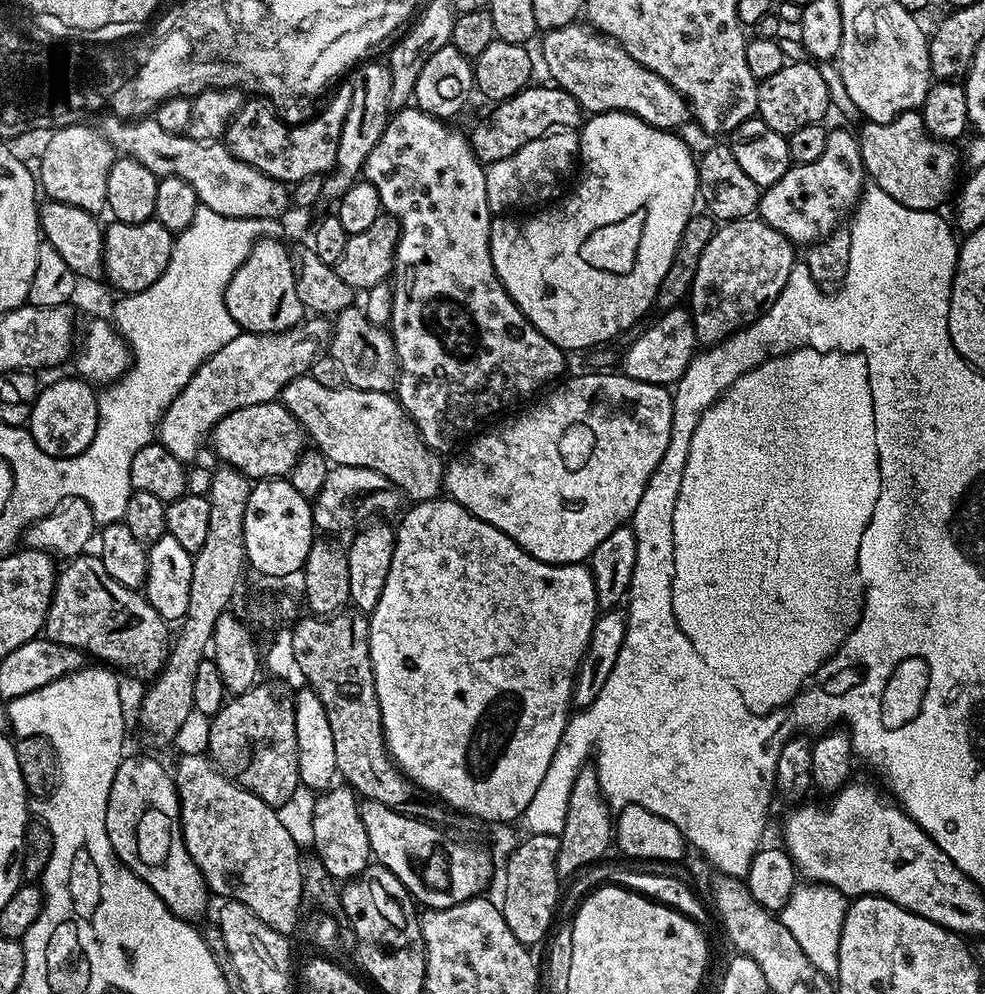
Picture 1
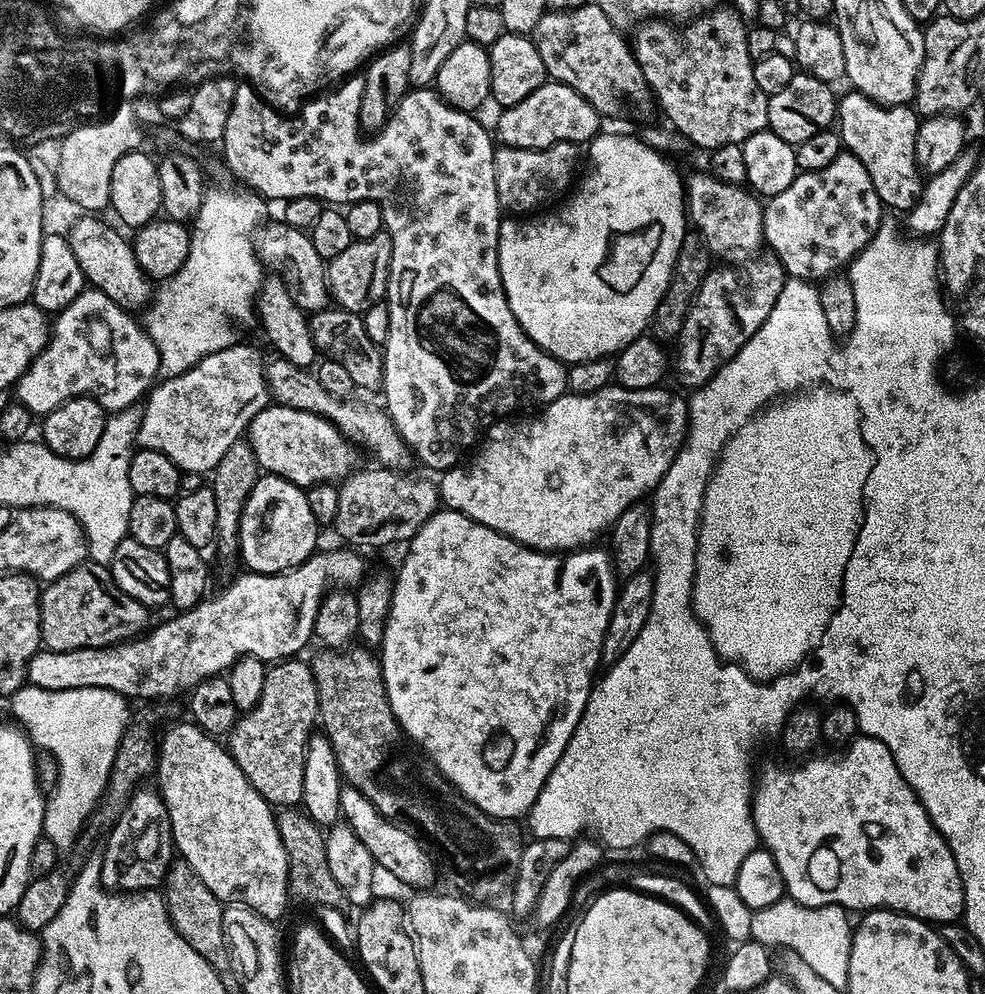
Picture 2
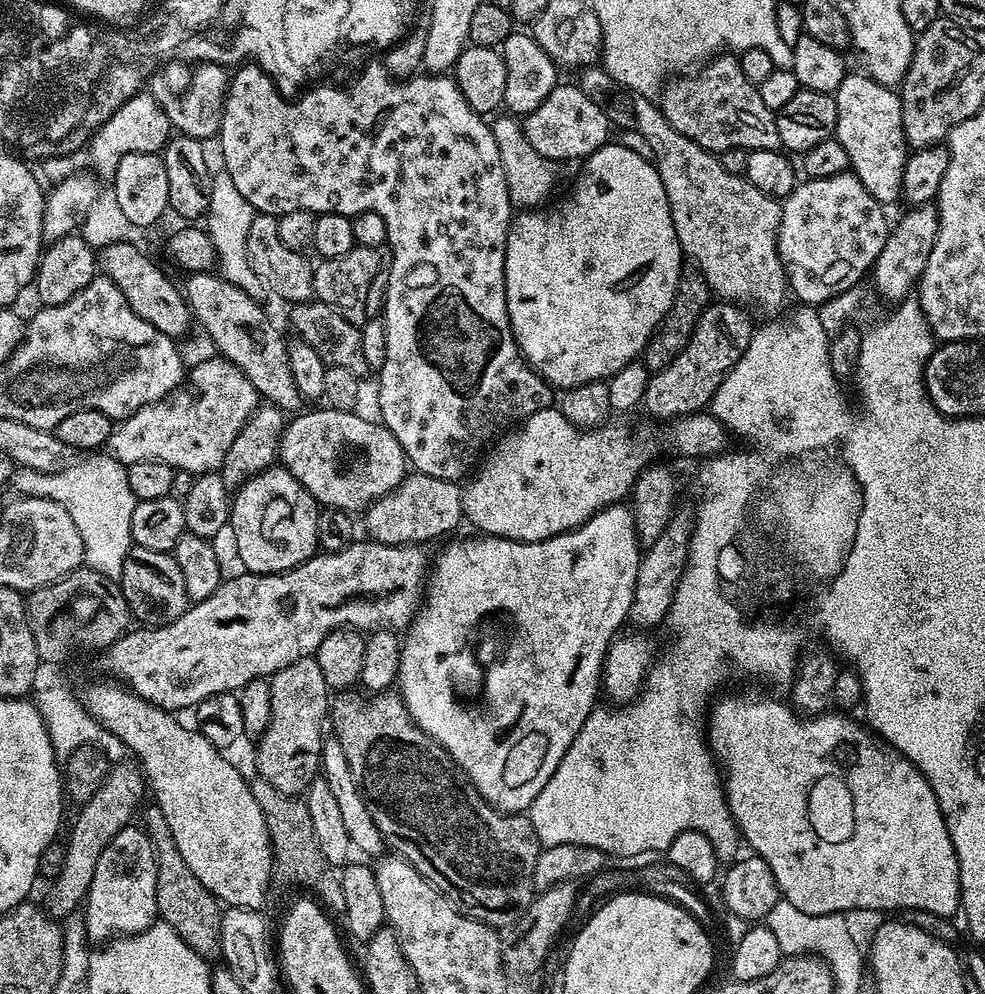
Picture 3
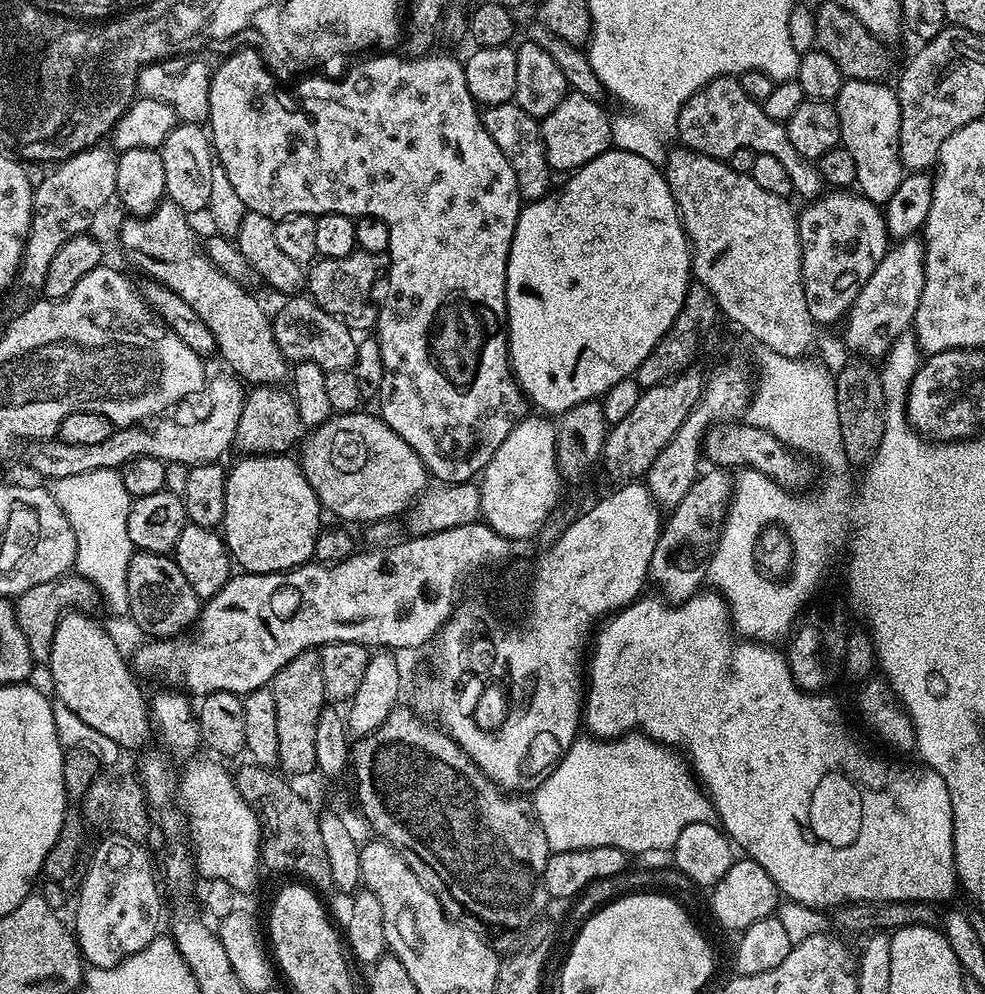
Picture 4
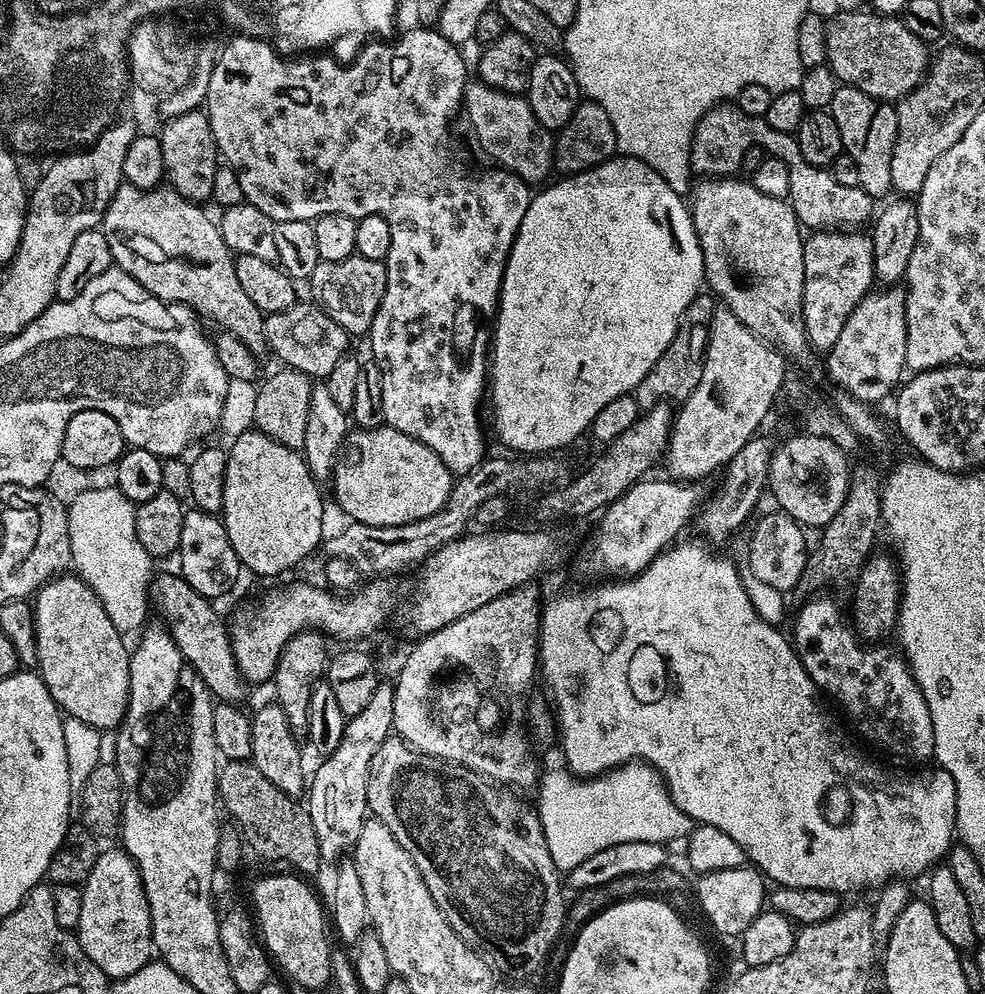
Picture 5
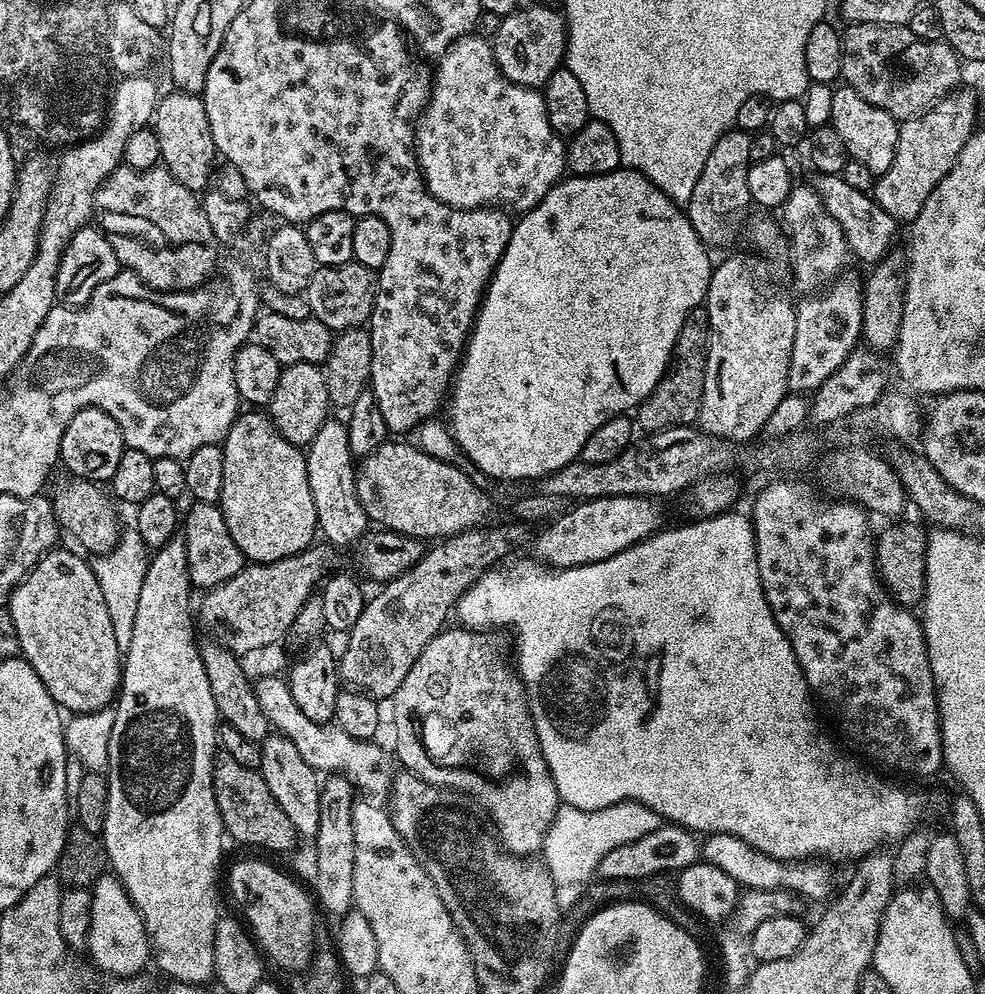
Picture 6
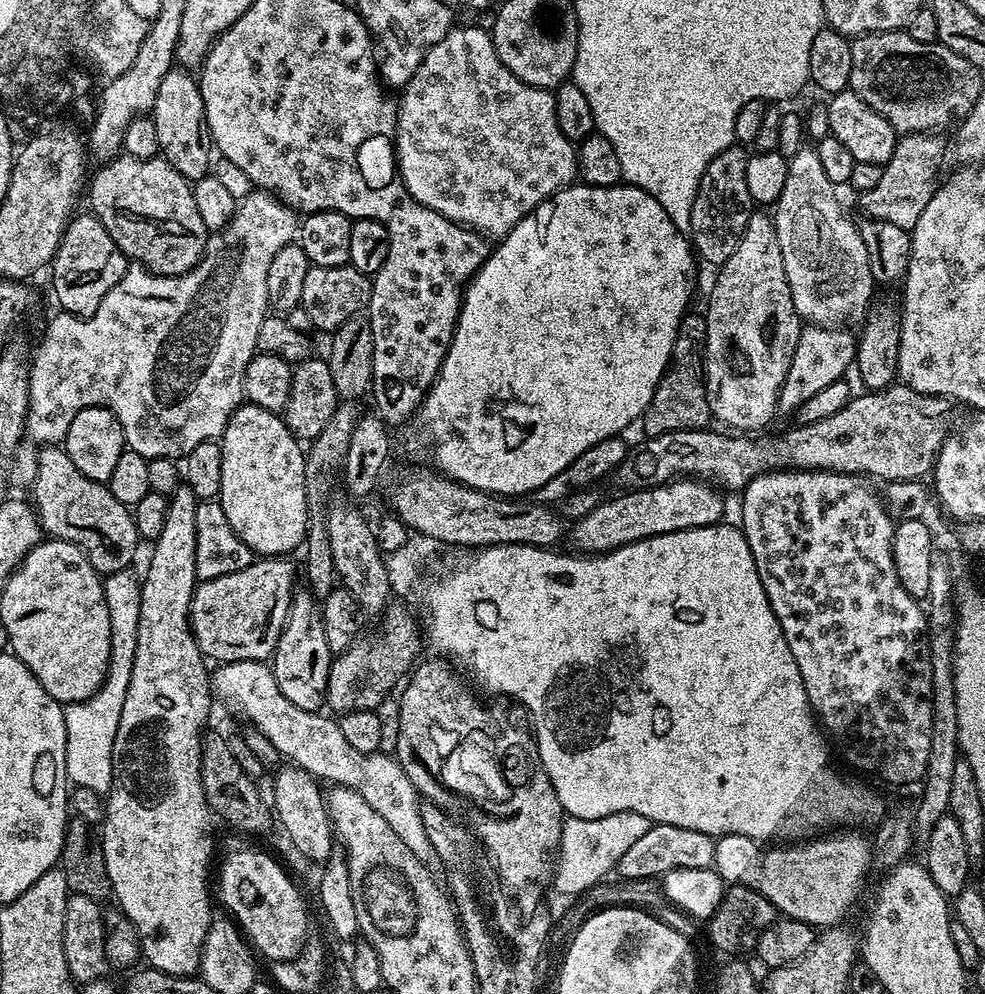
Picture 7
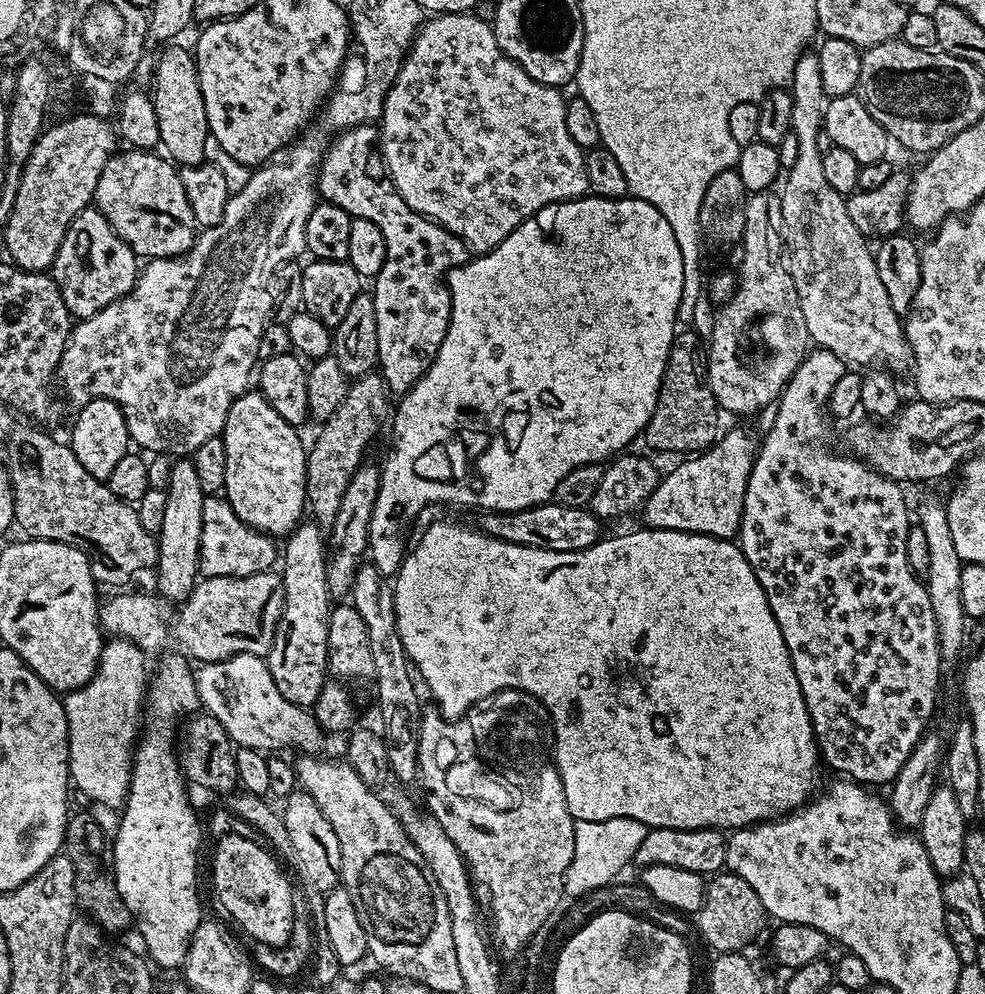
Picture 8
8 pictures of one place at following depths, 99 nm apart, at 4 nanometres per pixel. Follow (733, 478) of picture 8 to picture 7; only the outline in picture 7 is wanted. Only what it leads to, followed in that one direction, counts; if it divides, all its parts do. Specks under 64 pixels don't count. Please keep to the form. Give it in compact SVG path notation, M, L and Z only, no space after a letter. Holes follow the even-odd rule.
M677 478L667 484L625 491L620 494L624 496L597 504L594 510L571 525L570 540L572 536L572 544L576 547L573 549L584 554L603 554L636 540L719 524L725 519L724 500L719 494L713 485L695 478Z

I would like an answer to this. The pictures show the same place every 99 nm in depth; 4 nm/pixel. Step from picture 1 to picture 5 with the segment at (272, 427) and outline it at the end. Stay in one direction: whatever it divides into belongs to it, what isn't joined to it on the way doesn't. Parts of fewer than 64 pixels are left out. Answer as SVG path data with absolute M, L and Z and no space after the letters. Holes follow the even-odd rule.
M387 426L349 431L340 447L340 455L336 457L336 504L348 515L349 521L366 526L402 526L418 518L430 518L430 514L442 510L453 483L454 474L444 465L442 458L430 450L430 446Z

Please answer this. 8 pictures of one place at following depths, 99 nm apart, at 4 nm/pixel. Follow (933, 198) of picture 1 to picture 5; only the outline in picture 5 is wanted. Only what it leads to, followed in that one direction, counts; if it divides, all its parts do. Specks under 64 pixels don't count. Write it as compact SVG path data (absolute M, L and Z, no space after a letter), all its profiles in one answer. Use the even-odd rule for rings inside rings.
M837 87L830 105L834 122L838 122L838 130L842 133L844 150L858 162L858 182L860 188L866 190L874 198L880 198L893 191L890 178L890 158L896 141L896 110L887 100L870 98L857 88Z

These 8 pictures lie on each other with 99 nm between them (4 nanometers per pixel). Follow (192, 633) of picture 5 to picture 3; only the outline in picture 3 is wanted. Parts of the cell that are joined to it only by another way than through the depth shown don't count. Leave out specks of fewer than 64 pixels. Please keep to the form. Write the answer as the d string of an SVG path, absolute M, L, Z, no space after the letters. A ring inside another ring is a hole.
M133 546L128 552L128 557L122 562L122 574L118 583L128 603L131 619L140 620L136 622L150 628L160 628L163 624L174 622L190 606L186 594L186 582L182 582L182 570L178 570L178 562L172 552L159 552Z

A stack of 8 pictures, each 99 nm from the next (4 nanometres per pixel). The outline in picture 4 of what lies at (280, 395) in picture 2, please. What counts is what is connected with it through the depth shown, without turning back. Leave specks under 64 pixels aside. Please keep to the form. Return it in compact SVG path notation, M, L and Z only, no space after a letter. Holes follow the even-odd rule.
M165 202L156 209L151 215L146 217L127 217L124 221L123 227L121 229L119 243L120 246L126 250L131 262L142 271L145 272L148 278L151 278L153 281L156 281L160 284L165 284L165 286L169 287L170 290L178 294L183 301L188 302L190 304L191 309L194 310L195 314L198 314L200 318L202 318L203 322L206 326L209 327L210 333L214 334L214 338L216 339L216 347L218 349L219 357L223 357L225 362L229 364L230 367L233 368L231 371L235 373L237 377L241 381L247 382L249 380L249 385L252 386L280 386L285 383L289 379L290 376L290 364L289 361L284 359L284 355L282 354L282 350L278 350L278 342L274 338L274 330L272 329L272 321L270 319L269 313L264 313L264 308L259 304L258 301L255 300L254 297L251 296L249 289L245 287L243 284L239 284L233 278L227 277L226 274L223 273L222 270L216 268L213 263L208 259L205 254L201 239L199 238L192 228L189 220L191 220L187 213L181 211L176 204L171 202Z

